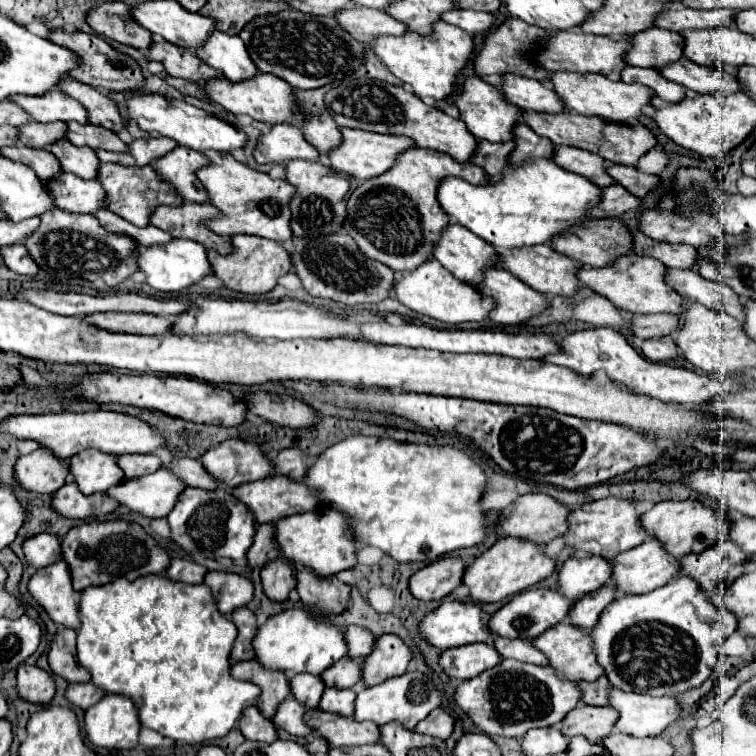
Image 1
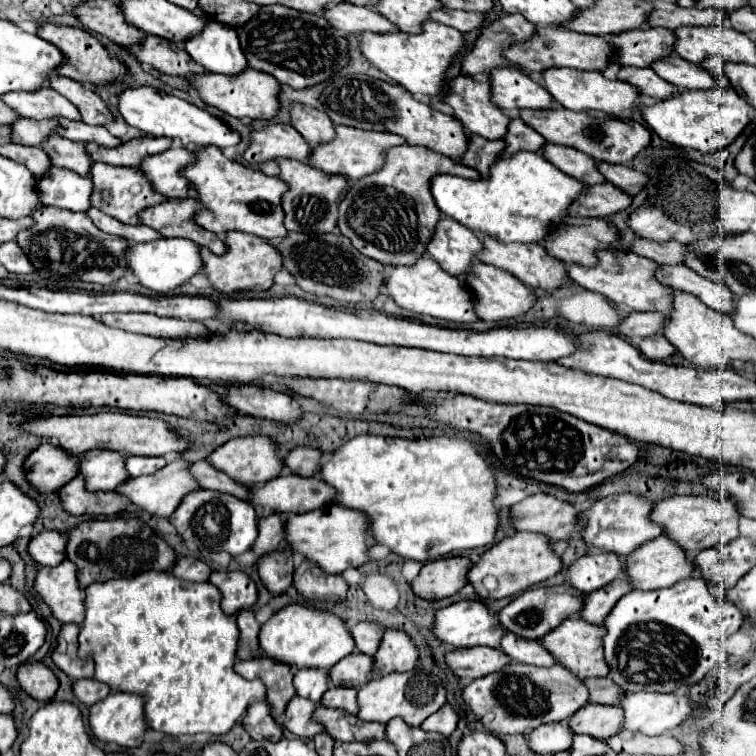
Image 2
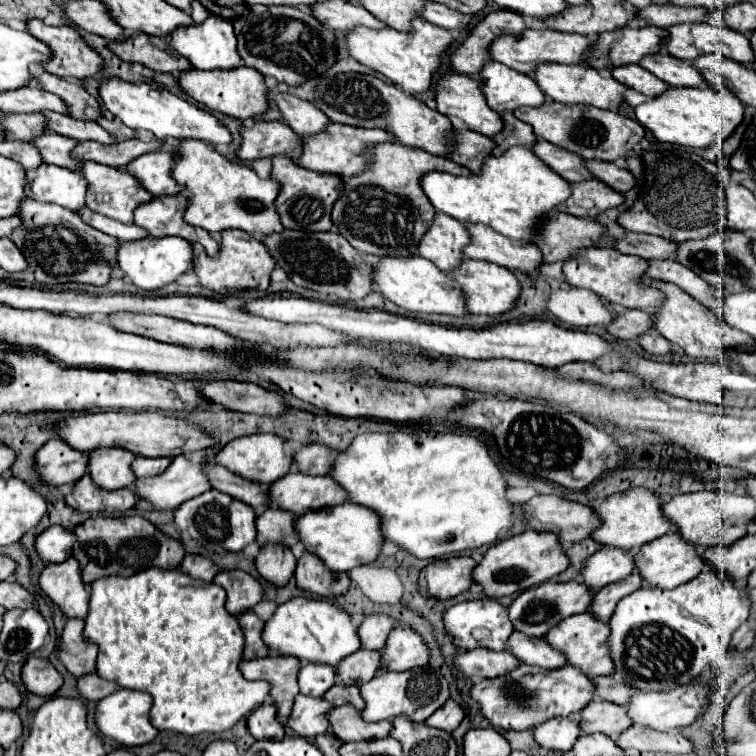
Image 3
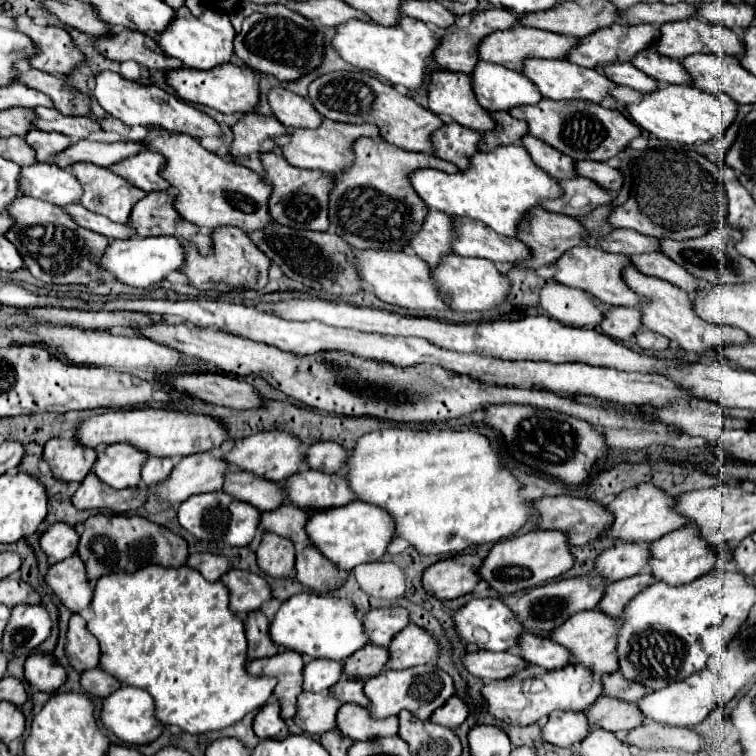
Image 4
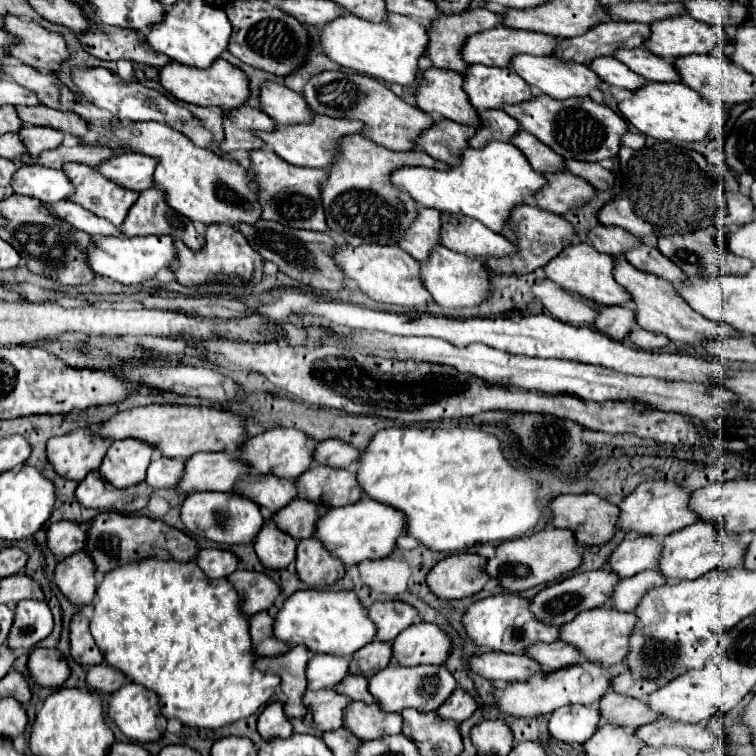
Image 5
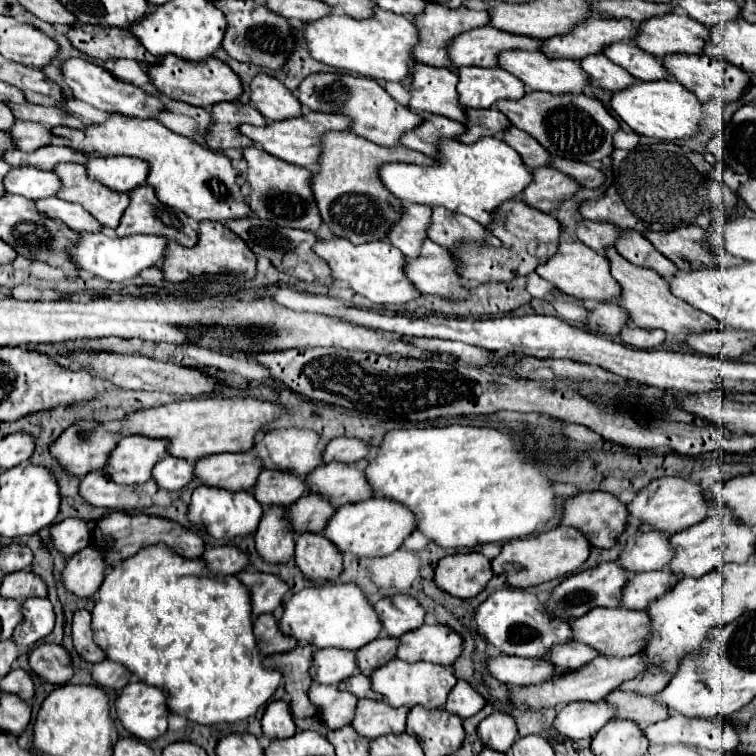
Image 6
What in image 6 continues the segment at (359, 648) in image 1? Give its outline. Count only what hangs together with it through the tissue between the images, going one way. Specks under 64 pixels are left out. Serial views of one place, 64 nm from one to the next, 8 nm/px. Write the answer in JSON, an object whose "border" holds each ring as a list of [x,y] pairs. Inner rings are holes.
{"border":[[[394,594],[382,598],[380,602],[376,602],[374,608],[382,620],[384,634],[396,638],[420,628],[426,620],[426,610],[422,608],[422,604],[408,594]]]}

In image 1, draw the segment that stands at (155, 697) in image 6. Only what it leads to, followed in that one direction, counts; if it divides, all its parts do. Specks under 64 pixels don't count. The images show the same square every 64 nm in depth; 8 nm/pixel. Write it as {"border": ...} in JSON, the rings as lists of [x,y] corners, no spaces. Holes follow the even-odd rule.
{"border":[[[106,694],[98,704],[88,708],[84,726],[88,740],[108,750],[134,748],[142,728],[134,700],[120,694]]]}

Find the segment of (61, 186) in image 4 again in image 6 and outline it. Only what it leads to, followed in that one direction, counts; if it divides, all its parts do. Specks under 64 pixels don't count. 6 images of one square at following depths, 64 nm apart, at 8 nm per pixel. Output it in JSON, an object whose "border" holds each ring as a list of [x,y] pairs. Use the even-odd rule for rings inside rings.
{"border":[[[32,166],[12,168],[4,176],[4,190],[8,194],[26,196],[28,200],[40,200],[54,196],[60,190],[60,180],[56,180],[56,174]]]}

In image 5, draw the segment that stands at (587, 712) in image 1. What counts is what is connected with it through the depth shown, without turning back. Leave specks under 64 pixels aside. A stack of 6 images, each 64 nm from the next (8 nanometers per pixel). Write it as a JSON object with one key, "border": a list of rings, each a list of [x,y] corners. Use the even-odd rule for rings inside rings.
{"border":[[[610,690],[602,696],[600,714],[602,714],[602,722],[610,722],[610,724],[618,724],[618,726],[634,726],[634,728],[640,728],[640,726],[650,724],[656,718],[660,718],[660,714],[656,714],[648,706],[646,700],[624,696],[614,690]]]}

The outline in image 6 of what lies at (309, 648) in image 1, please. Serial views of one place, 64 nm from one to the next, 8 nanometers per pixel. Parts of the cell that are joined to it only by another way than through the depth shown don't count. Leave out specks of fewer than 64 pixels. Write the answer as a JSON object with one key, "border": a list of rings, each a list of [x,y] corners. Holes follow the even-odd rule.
{"border":[[[324,582],[320,586],[308,586],[296,592],[284,604],[284,616],[280,618],[280,630],[294,636],[300,642],[310,642],[316,648],[346,648],[360,650],[368,642],[376,640],[382,632],[380,616],[364,596],[362,588],[354,582]]]}

